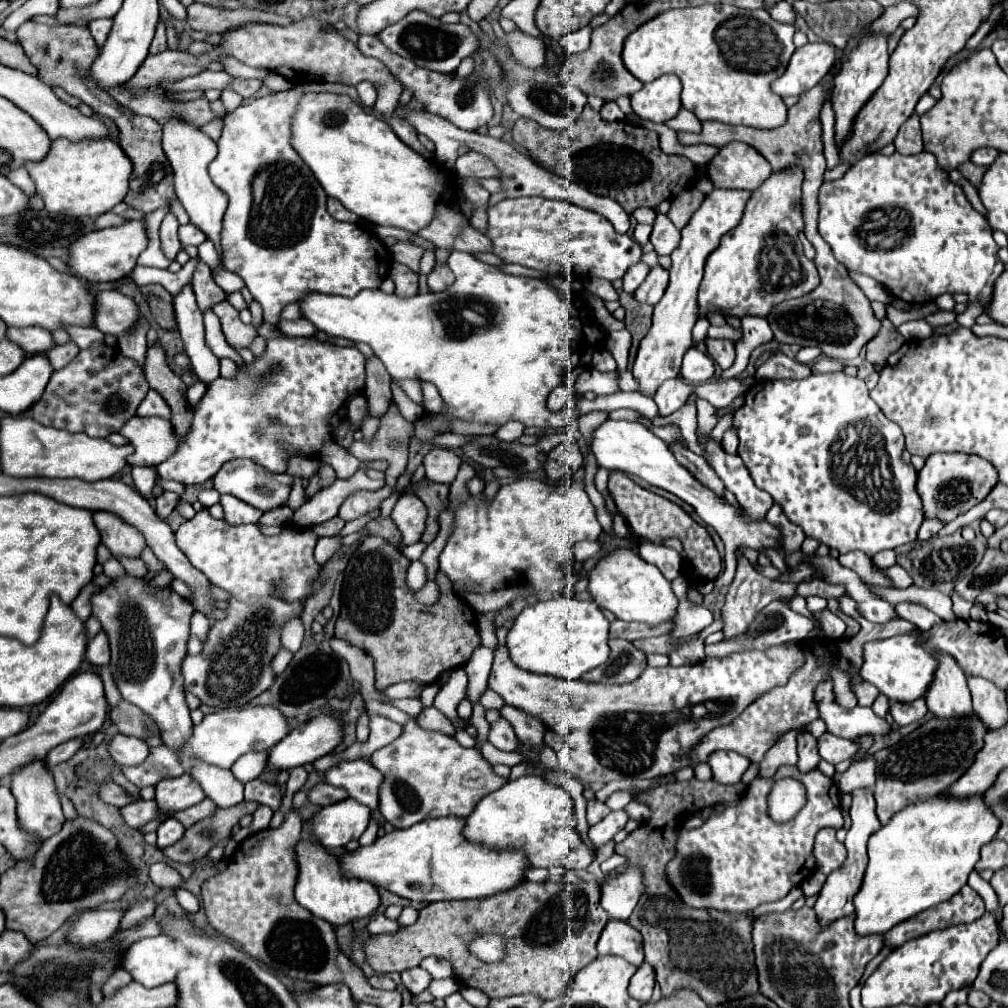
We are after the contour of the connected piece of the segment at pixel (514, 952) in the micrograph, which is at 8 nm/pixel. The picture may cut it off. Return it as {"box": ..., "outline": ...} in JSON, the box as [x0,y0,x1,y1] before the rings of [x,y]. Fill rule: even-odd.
{"box":[364,881,608,999],"outline":[[[522,881],[520,885],[512,887],[512,889],[506,889],[506,891],[500,891],[496,895],[490,895],[490,897],[482,897],[482,899],[470,899],[470,901],[440,901],[440,903],[430,903],[426,905],[424,909],[420,909],[420,915],[418,915],[418,921],[410,927],[404,927],[400,933],[396,935],[374,935],[366,941],[364,945],[364,951],[366,951],[366,961],[370,963],[370,967],[376,971],[376,973],[392,973],[392,971],[398,971],[402,973],[404,969],[410,969],[410,967],[416,967],[422,959],[426,957],[438,957],[438,959],[446,959],[450,961],[452,969],[454,969],[454,979],[466,987],[474,987],[474,989],[480,989],[484,991],[488,997],[510,997],[510,995],[518,995],[518,993],[538,993],[540,997],[544,999],[556,999],[556,997],[564,997],[568,987],[570,987],[570,981],[574,979],[574,975],[586,967],[590,963],[590,959],[594,959],[598,955],[596,951],[596,943],[598,943],[598,937],[604,929],[608,921],[608,913],[600,907],[600,883],[598,881],[578,881],[576,885],[570,885],[570,883],[550,883],[550,881],[544,881],[544,883],[530,883],[530,881]],[[476,931],[482,931],[482,935],[504,935],[506,937],[506,953],[504,953],[504,959],[496,961],[496,963],[484,963],[480,959],[476,959],[470,951],[468,951],[468,945],[478,937]]]}

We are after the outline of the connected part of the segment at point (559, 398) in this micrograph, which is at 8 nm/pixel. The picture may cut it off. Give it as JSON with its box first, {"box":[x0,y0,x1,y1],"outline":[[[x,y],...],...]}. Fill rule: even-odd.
{"box":[547,384,568,411],"outline":[[[561,384],[554,388],[547,399],[547,407],[551,411],[559,411],[568,401],[568,390],[565,384]]]}

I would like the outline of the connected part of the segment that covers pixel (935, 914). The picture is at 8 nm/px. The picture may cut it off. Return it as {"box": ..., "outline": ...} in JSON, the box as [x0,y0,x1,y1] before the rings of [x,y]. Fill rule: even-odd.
{"box":[884,885,984,949],"outline":[[[964,885],[950,901],[942,905],[934,905],[918,915],[914,915],[910,921],[904,921],[902,925],[896,925],[890,929],[890,933],[884,933],[884,947],[896,949],[902,943],[922,937],[936,929],[946,929],[950,925],[968,923],[984,915],[984,901],[982,897],[968,885]]]}

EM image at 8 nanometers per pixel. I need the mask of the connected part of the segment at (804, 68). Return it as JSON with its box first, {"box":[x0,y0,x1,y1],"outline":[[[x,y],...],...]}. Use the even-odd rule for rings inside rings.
{"box":[772,43,836,97],"outline":[[[806,43],[802,49],[796,49],[786,71],[776,79],[772,81],[772,91],[780,97],[800,97],[802,93],[810,91],[812,87],[816,87],[822,77],[828,73],[828,69],[832,67],[832,63],[836,61],[836,49],[832,45],[826,45],[826,43]]]}

